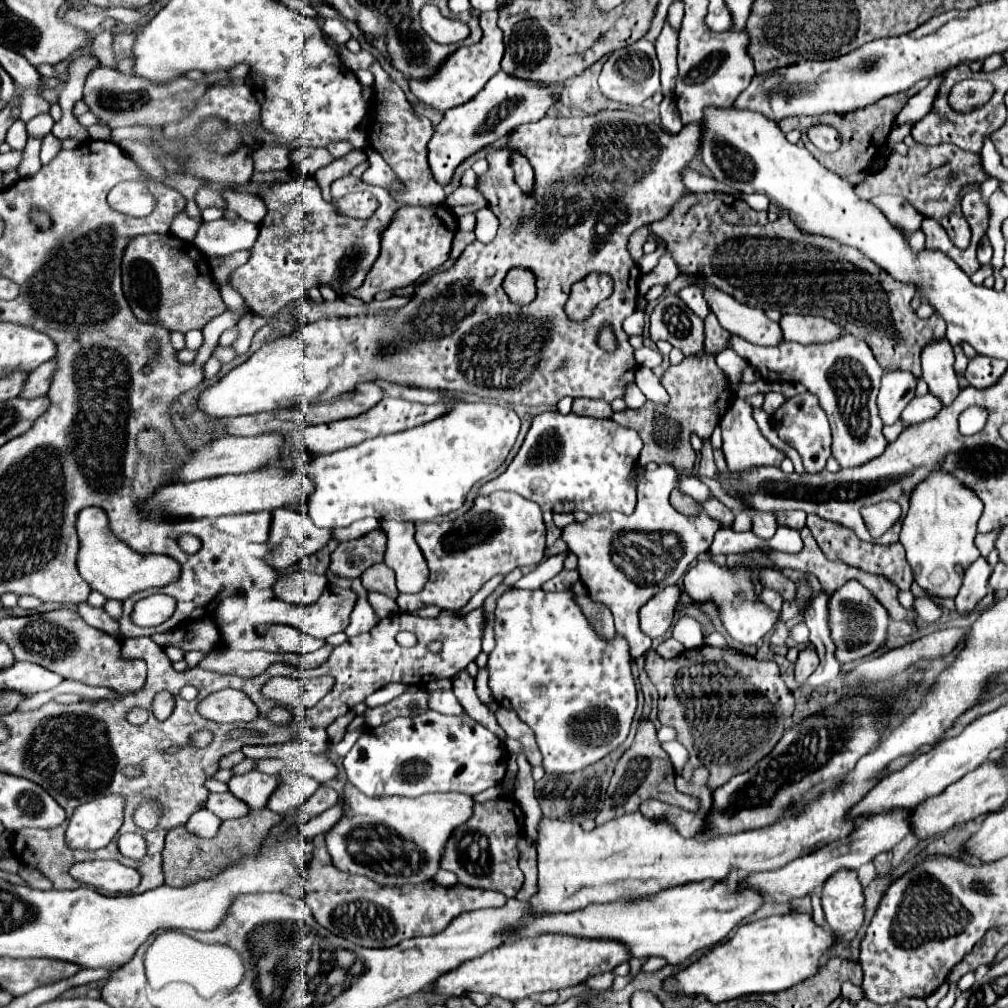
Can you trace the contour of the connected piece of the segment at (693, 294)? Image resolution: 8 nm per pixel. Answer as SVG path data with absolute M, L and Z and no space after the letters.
M687 285L687 287L679 289L677 295L685 301L685 305L687 305L697 317L705 319L705 317L709 315L709 305L705 305L705 301L703 301L703 297L701 297L701 289L693 289L691 285Z

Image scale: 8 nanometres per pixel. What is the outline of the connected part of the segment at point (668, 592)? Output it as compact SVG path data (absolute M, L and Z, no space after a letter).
M669 585L657 595L653 595L641 609L641 629L651 637L663 637L673 625L673 613L681 601L679 585Z

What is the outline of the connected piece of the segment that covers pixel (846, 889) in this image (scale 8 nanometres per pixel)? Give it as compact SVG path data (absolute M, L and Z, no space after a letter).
M841 869L841 871L833 873L821 889L821 901L823 901L825 919L827 919L829 927L837 933L839 941L849 929L859 929L863 925L863 909L861 909L861 905L863 905L863 887L861 887L855 871Z

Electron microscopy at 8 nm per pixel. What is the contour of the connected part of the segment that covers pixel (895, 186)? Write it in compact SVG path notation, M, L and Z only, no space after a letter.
M945 143L935 147L915 145L915 147L909 147L907 155L899 155L897 151L893 151L887 163L883 165L883 169L879 169L877 173L871 173L865 181L855 185L855 189L857 189L857 195L863 199L873 197L871 189L879 189L879 195L895 193L907 199L925 217L947 217L947 233L951 235L953 243L959 249L965 249L969 245L971 233L959 209L959 191L967 183L977 183L977 181L981 183L987 177L989 175L983 171L981 157L977 153L961 151L959 147L945 145Z

